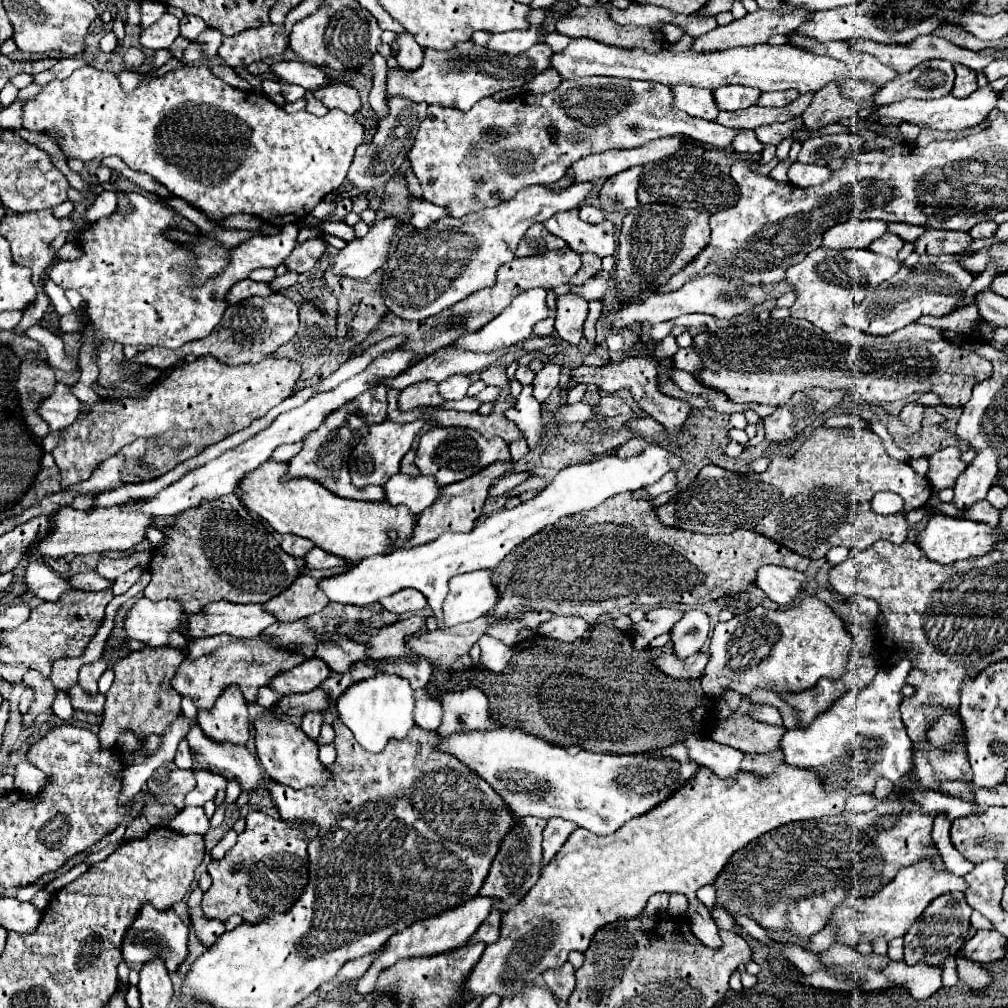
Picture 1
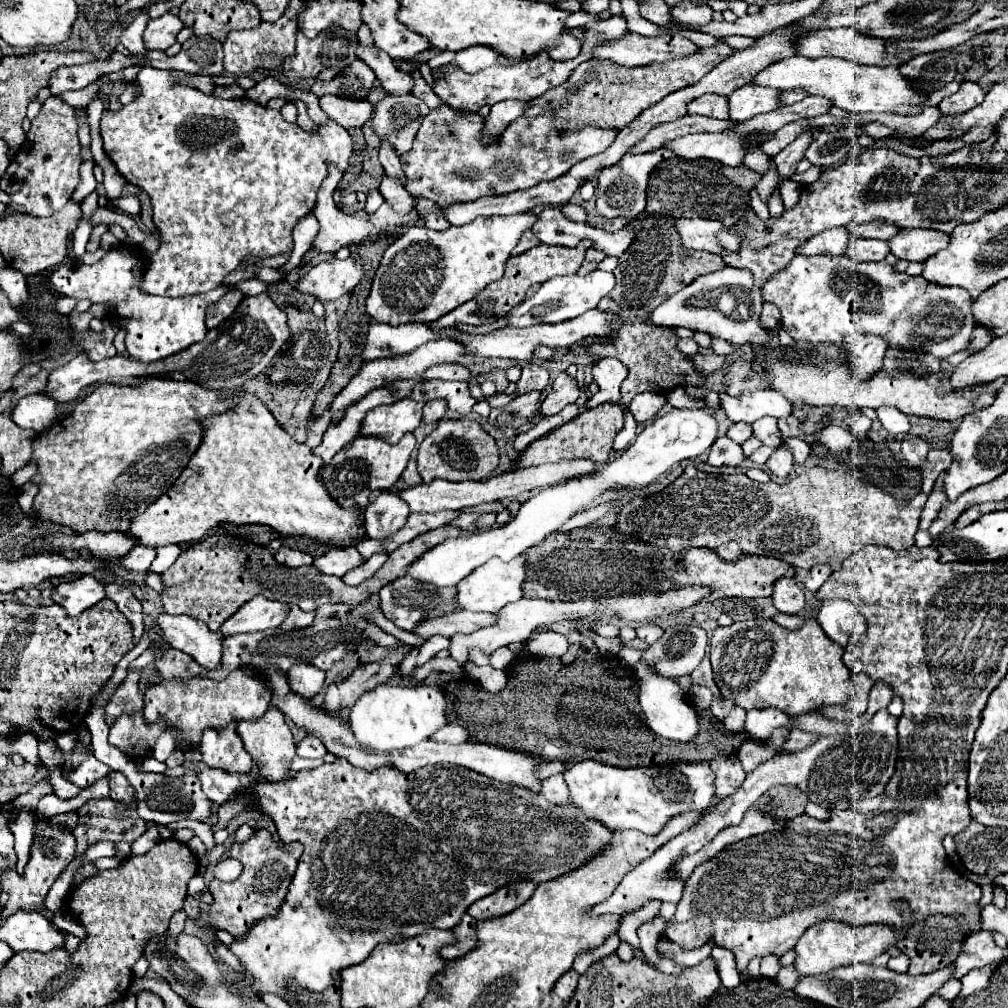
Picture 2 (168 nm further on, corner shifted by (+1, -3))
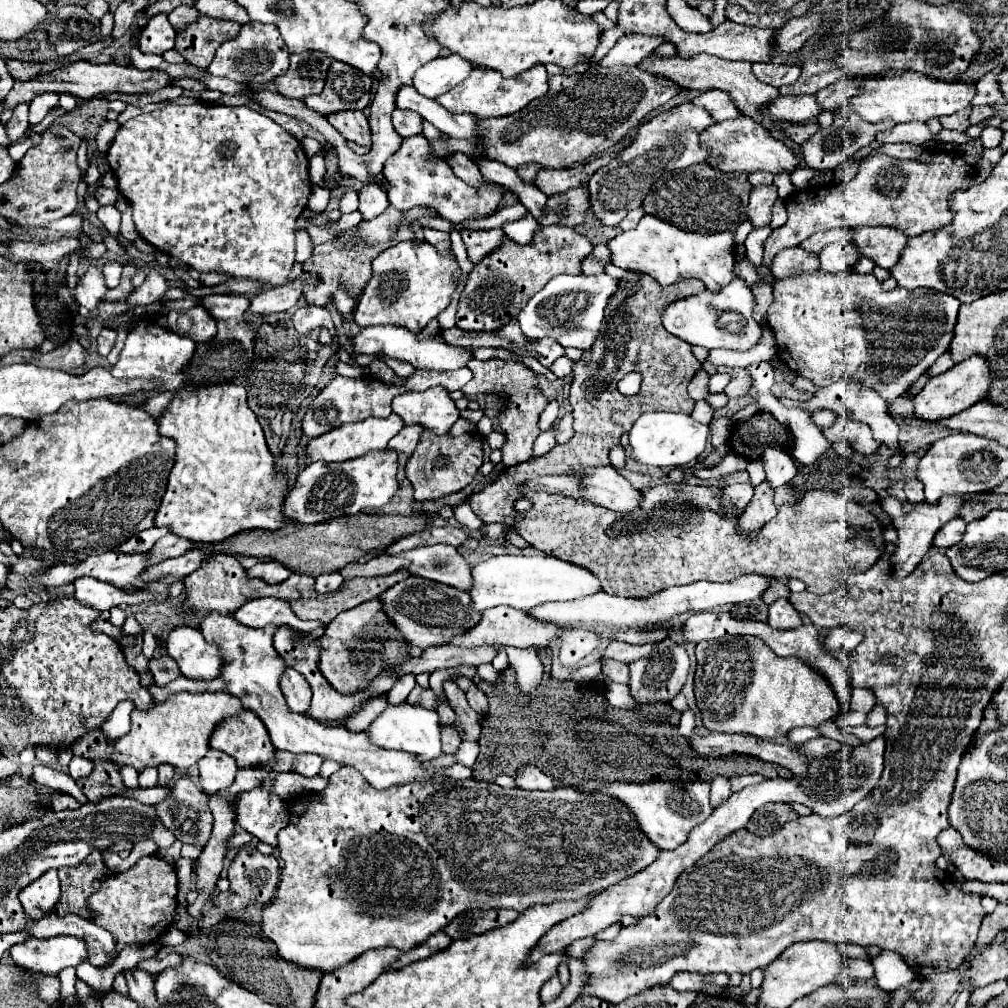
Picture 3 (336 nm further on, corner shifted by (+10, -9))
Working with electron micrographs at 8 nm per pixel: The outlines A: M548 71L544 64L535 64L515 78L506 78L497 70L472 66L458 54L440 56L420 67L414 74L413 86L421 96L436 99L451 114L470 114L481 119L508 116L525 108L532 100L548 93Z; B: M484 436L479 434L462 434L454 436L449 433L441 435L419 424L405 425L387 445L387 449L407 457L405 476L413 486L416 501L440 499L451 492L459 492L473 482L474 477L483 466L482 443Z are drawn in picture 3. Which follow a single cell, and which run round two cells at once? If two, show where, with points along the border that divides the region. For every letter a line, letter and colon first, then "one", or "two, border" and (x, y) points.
A: two, border (474, 68), (460, 83), (434, 98)
B: two, border (425, 429), (420, 434), (413, 452), (407, 457)

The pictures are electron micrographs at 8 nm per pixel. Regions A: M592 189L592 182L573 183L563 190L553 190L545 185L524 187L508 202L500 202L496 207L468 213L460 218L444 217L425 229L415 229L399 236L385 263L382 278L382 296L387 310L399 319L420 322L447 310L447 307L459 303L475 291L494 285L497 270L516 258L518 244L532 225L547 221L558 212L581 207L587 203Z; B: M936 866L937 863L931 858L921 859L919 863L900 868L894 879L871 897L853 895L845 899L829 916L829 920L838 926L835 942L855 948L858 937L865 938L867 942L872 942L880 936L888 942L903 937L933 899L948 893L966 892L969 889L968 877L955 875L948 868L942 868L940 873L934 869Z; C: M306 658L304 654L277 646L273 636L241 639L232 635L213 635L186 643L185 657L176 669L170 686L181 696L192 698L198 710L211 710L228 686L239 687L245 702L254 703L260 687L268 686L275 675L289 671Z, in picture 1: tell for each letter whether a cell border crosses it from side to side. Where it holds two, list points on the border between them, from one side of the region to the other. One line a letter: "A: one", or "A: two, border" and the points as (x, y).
A: one
B: one
C: one

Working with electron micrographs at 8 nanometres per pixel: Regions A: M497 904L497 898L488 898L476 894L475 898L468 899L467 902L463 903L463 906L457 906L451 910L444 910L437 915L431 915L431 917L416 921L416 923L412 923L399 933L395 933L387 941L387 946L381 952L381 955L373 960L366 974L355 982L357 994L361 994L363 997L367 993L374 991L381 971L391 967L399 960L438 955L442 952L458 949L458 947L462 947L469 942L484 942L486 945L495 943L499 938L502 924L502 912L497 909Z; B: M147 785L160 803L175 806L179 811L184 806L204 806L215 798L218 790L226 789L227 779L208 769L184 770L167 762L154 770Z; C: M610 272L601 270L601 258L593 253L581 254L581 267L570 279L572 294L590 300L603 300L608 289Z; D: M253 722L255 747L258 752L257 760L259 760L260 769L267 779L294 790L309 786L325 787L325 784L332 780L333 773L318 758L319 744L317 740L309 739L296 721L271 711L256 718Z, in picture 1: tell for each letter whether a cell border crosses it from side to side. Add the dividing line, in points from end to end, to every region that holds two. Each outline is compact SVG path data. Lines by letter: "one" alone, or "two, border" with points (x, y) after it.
A: two, border (496, 908), (479, 924), (475, 932), (468, 939), (469, 941)
B: two, border (194, 769), (195, 785), (185, 795), (183, 799), (184, 805)
C: two, border (601, 270), (598, 270), (582, 284), (571, 285)
D: one

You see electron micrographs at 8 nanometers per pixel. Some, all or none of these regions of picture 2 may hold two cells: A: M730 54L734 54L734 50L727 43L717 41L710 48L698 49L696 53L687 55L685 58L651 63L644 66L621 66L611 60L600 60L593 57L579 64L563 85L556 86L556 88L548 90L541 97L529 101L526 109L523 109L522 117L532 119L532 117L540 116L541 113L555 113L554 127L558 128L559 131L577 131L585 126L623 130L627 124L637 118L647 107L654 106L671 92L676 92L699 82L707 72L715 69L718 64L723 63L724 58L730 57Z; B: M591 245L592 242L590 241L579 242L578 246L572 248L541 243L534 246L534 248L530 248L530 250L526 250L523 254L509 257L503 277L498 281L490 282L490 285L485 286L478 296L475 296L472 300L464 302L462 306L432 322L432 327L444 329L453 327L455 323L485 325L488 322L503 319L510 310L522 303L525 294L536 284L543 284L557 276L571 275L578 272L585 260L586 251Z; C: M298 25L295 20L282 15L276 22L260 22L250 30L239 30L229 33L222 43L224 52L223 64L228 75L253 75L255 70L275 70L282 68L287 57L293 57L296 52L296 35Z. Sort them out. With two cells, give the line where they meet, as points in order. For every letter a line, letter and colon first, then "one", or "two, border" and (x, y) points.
A: one
B: one
C: one

